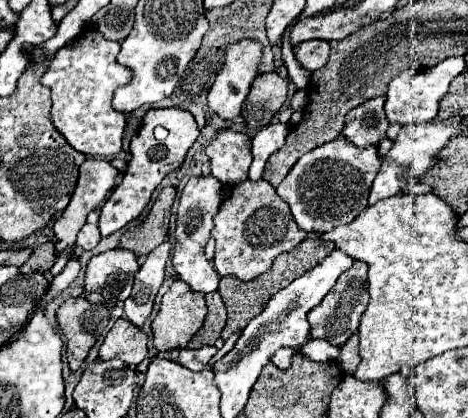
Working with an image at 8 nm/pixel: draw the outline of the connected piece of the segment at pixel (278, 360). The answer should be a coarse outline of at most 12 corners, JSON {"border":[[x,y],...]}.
{"border":[[279,349],[273,355],[273,365],[277,369],[287,369],[295,351]]}

